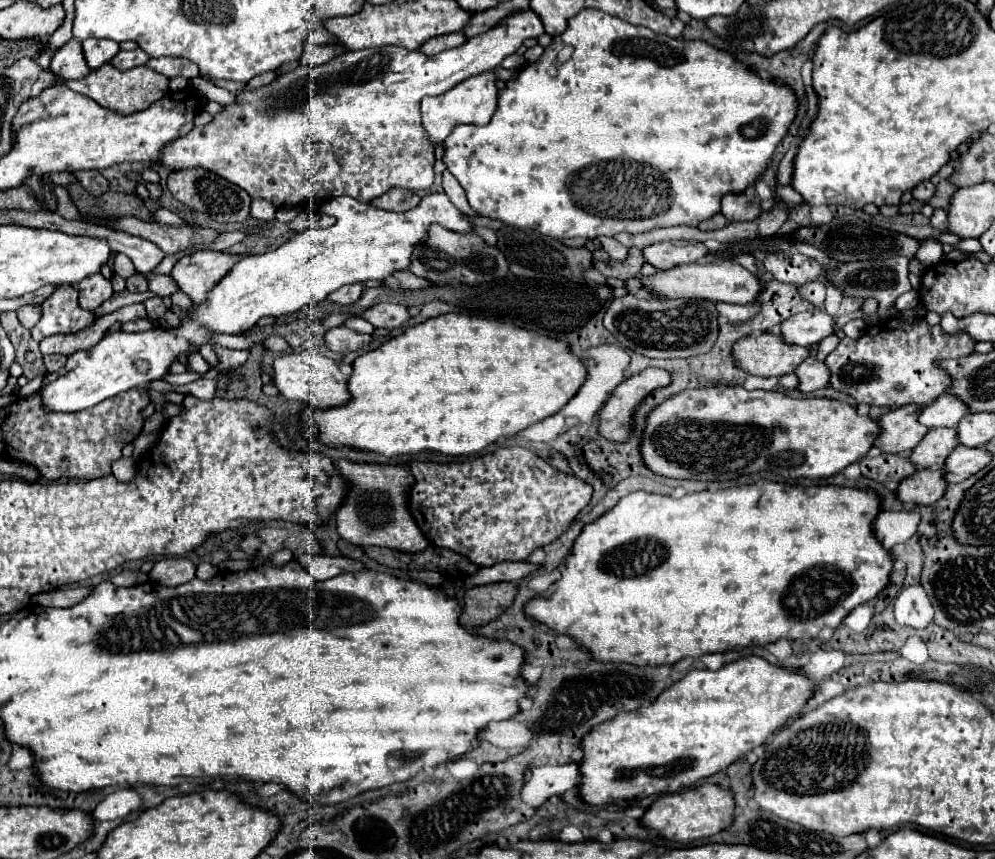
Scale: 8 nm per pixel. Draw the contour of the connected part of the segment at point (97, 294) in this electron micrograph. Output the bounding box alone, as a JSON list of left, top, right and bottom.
[77,272,113,310]

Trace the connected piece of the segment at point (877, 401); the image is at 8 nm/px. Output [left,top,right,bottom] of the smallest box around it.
[825,316,975,406]

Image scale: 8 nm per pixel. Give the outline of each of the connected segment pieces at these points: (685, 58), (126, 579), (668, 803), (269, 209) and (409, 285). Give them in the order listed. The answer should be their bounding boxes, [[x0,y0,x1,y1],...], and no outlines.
[[443,8,797,238],[111,570,149,587],[639,784,735,842],[251,200,277,222],[393,270,431,290]]

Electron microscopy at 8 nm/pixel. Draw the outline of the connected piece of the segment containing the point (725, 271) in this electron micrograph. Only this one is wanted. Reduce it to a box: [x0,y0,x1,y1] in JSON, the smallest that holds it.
[639,262,759,304]

